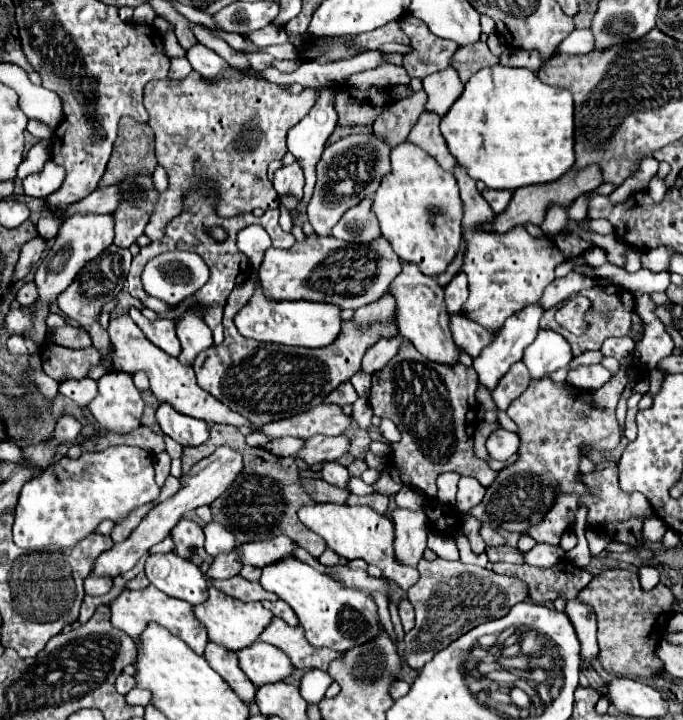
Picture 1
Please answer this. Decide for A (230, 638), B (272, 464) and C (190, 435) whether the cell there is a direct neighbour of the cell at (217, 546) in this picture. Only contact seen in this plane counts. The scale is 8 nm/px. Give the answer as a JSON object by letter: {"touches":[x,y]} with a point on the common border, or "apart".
{"A":"apart","B":{"touches":[227,530]},"C":"apart"}

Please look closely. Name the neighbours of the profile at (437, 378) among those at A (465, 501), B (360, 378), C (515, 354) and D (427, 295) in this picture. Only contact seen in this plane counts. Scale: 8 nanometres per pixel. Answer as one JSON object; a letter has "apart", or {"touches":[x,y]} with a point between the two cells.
{"A":{"touches":[475,478]},"B":{"touches":[371,385]},"C":{"touches":[475,372]},"D":{"touches":[428,358]}}

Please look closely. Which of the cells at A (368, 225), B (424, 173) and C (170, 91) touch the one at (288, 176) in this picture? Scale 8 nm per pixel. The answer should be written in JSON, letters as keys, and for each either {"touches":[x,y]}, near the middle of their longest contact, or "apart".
{"A":"apart","B":"apart","C":{"touches":[274,188]}}

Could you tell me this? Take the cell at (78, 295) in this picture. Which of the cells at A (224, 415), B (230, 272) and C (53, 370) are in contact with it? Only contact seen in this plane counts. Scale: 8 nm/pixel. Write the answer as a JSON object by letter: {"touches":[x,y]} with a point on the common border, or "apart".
{"A":{"touches":[111,344]},"B":{"touches":[129,269]},"C":{"touches":[98,351]}}

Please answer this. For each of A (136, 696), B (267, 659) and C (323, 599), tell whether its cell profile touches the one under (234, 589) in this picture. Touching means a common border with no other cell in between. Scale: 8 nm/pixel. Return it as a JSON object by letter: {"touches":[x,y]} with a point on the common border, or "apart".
{"A":"apart","B":"apart","C":{"touches":[268,590]}}

